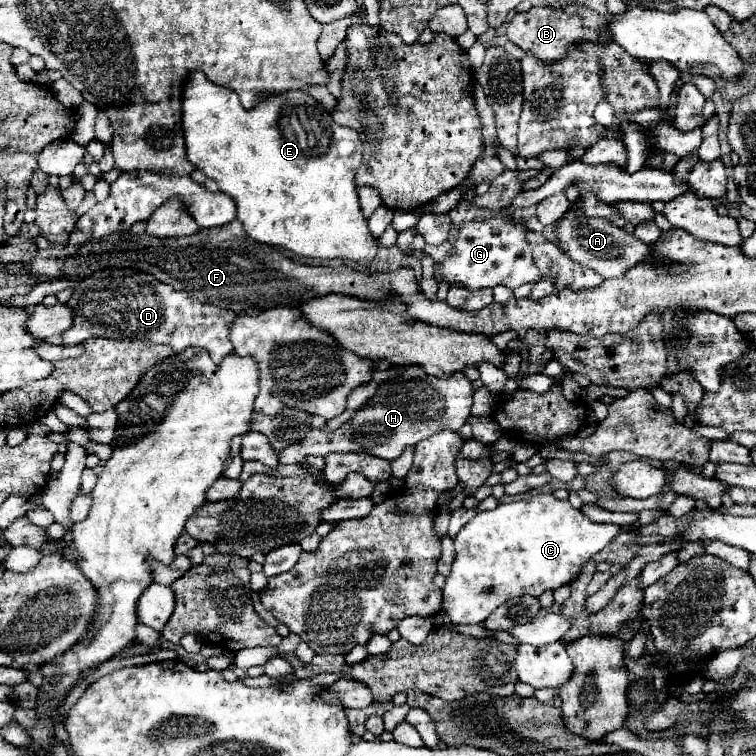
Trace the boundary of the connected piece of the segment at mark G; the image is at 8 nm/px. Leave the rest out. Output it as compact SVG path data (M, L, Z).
M498 214L484 220L464 222L448 258L436 264L436 274L442 276L442 280L446 282L460 282L470 290L492 288L496 284L516 288L526 282L536 282L540 274L534 266L528 242L524 240L524 230L524 224L514 224L514 220L502 220Z

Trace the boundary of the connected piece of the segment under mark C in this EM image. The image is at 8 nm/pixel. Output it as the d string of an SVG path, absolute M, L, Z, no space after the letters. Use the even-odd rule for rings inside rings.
M536 494L526 500L516 500L510 504L498 504L490 512L476 514L454 538L454 562L446 584L442 588L442 612L454 624L480 624L490 616L500 604L516 596L540 596L546 590L556 590L570 584L582 564L600 552L616 534L622 532L618 524L596 524L588 520L580 510L572 508L568 500L556 500L552 494Z

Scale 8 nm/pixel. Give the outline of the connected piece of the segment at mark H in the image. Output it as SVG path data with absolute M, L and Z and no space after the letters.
M418 366L392 368L398 370L400 376L378 384L376 394L364 408L354 414L354 418L350 418L334 432L318 428L310 430L302 444L296 444L278 454L280 464L300 464L308 454L326 456L330 452L366 452L378 458L394 460L402 454L404 448L416 446L422 438L428 438L438 430L448 428L458 432L462 428L462 424L470 416L474 394L472 384L464 376L464 372L454 372L446 378L436 378L426 374L424 368Z

